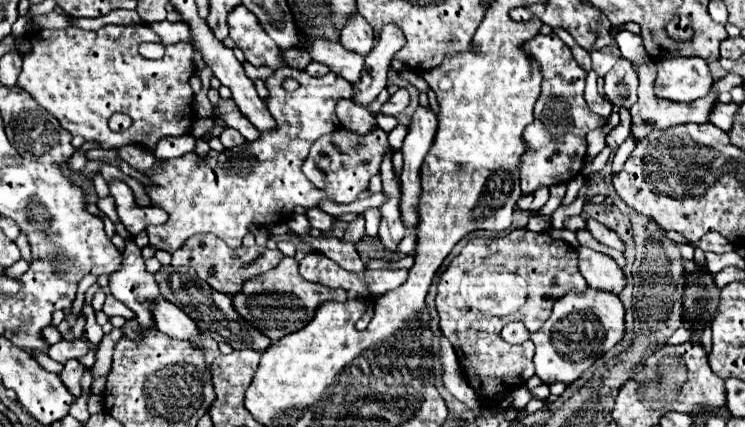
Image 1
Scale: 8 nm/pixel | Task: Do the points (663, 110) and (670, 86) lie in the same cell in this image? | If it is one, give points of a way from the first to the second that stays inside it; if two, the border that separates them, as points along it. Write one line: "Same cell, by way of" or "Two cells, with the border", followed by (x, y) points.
Two cells, with the border (657, 63), (654, 94), (658, 98), (669, 100), (670, 102), (690, 103), (698, 98), (703, 98), (711, 91)

